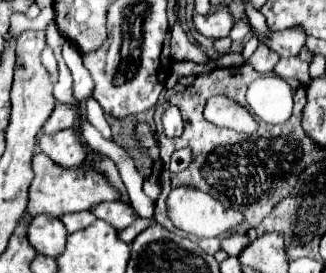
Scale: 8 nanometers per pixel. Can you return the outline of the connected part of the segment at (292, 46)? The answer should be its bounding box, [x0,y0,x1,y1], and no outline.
[251,26,307,58]

